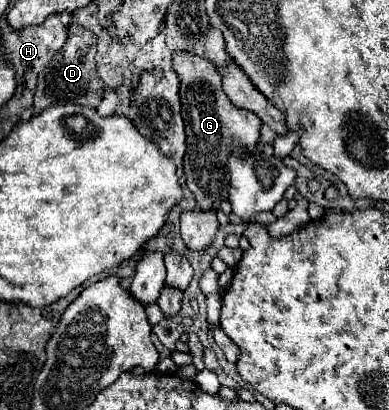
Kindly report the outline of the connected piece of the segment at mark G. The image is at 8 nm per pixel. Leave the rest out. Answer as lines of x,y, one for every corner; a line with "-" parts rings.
178,51
172,57
174,73
180,79
180,103
182,119
186,125
186,157
184,175
186,185
196,197
200,209
218,209
220,201
228,197
230,175
226,169
228,153
238,145
254,147
260,139
260,121
254,113
238,109
222,93
218,69
204,57
190,51

